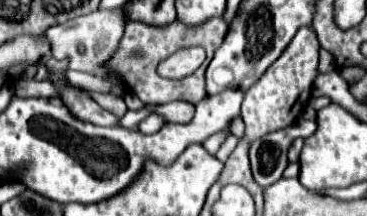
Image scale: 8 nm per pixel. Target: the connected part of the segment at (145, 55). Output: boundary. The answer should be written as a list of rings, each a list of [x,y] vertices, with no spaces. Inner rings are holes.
[[[212,18],[210,22],[204,22],[202,26],[196,26],[196,28],[188,28],[180,24],[180,26],[166,26],[166,28],[156,28],[156,30],[148,28],[148,36],[124,36],[122,38],[122,56],[124,56],[122,72],[124,72],[124,80],[130,92],[134,92],[144,104],[166,104],[170,102],[170,98],[180,98],[184,102],[198,104],[206,96],[206,90],[204,90],[206,66],[210,64],[210,58],[218,50],[220,42],[224,42],[226,30],[228,28],[222,18]],[[192,46],[202,46],[206,50],[204,64],[194,74],[184,76],[182,80],[164,80],[158,74],[158,64],[166,60],[168,56],[172,56],[174,52],[182,48],[192,48]]]

